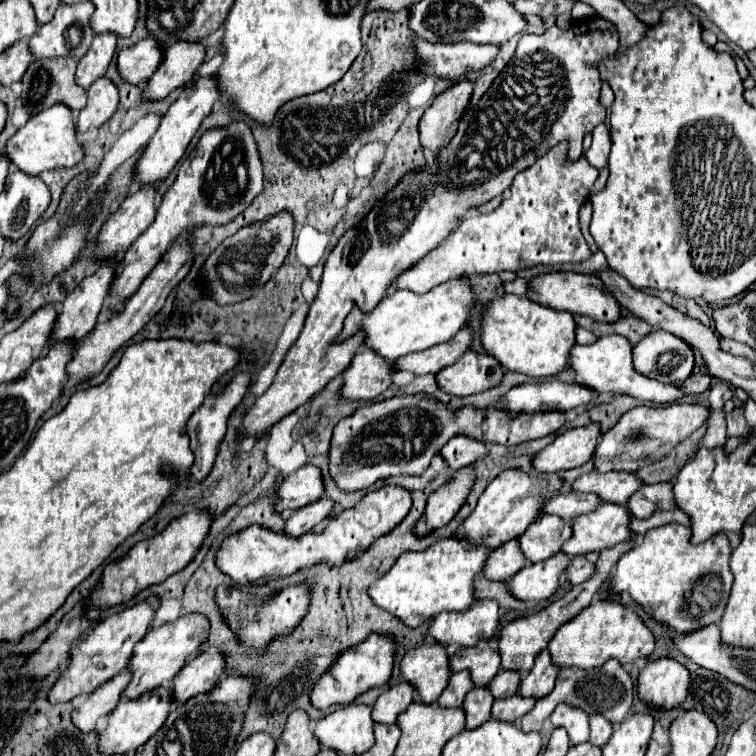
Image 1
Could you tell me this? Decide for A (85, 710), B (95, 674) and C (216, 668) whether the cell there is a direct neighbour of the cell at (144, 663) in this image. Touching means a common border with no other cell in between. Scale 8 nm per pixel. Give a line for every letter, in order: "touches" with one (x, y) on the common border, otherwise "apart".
A: touches (127, 683)
B: touches (135, 645)
C: touches (182, 667)

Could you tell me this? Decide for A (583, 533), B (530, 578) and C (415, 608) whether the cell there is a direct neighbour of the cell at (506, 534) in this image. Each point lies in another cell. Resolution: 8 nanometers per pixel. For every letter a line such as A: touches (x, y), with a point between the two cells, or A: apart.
A: apart
B: apart
C: touches (475, 544)

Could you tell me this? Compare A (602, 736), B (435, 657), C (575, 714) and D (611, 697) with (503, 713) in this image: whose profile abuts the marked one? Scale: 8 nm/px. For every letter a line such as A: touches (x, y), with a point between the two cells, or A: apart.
A: apart
B: apart
C: apart
D: touches (528, 712)

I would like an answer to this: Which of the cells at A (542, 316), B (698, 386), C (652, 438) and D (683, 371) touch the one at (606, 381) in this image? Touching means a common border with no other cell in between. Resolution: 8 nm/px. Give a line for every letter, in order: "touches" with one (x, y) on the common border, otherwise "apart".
A: touches (569, 355)
B: touches (683, 391)
C: touches (669, 403)
D: touches (646, 375)

